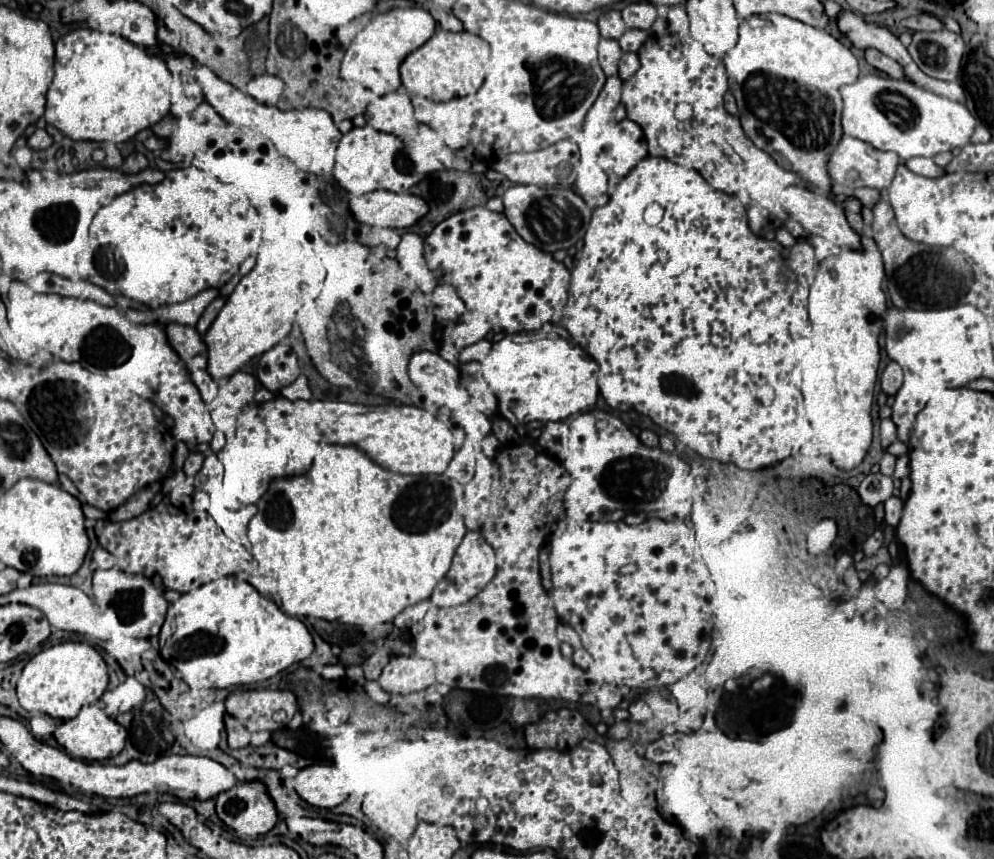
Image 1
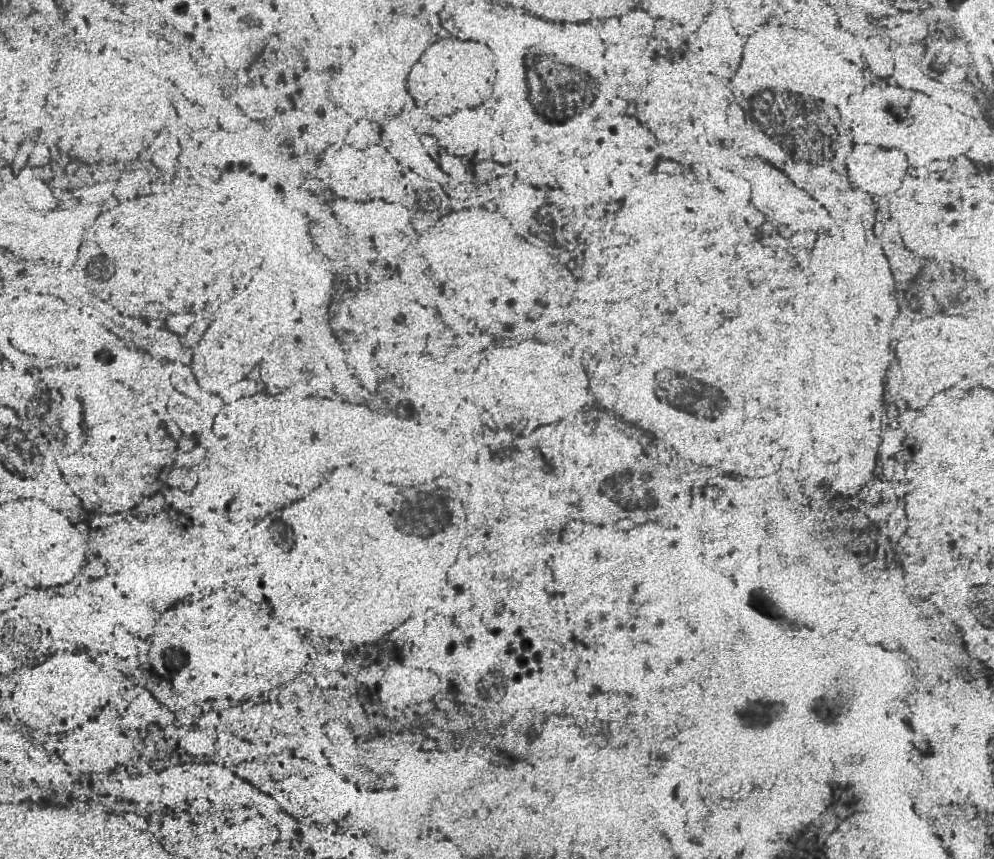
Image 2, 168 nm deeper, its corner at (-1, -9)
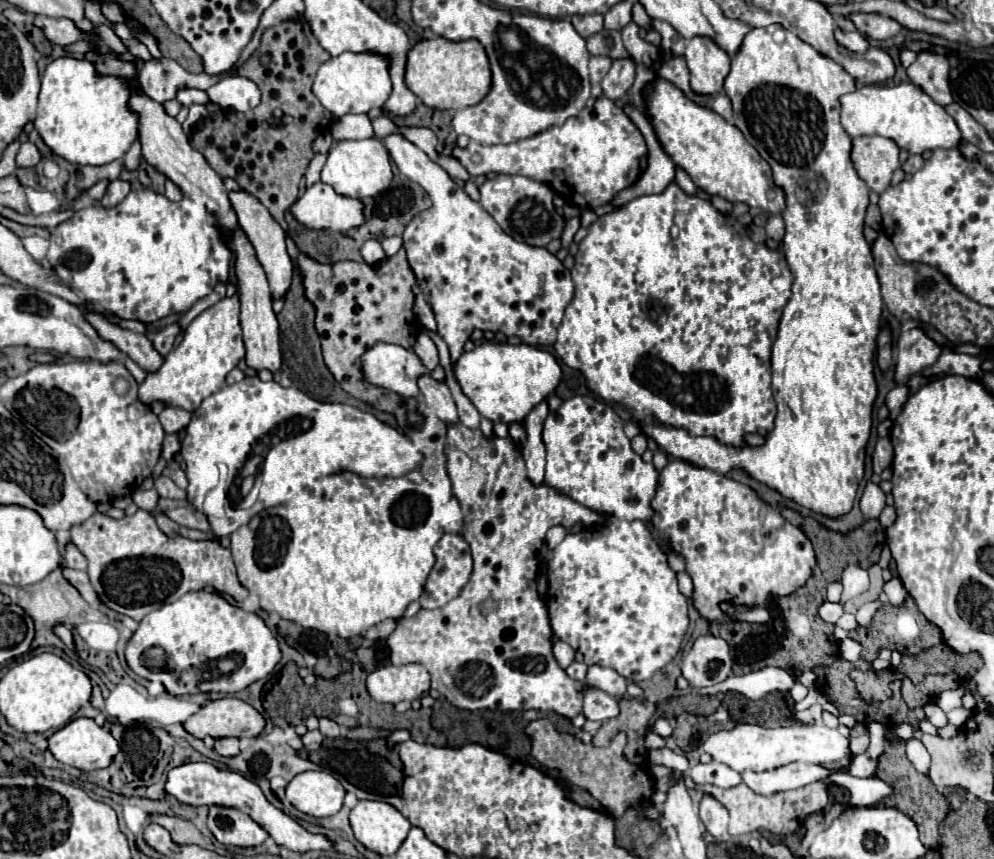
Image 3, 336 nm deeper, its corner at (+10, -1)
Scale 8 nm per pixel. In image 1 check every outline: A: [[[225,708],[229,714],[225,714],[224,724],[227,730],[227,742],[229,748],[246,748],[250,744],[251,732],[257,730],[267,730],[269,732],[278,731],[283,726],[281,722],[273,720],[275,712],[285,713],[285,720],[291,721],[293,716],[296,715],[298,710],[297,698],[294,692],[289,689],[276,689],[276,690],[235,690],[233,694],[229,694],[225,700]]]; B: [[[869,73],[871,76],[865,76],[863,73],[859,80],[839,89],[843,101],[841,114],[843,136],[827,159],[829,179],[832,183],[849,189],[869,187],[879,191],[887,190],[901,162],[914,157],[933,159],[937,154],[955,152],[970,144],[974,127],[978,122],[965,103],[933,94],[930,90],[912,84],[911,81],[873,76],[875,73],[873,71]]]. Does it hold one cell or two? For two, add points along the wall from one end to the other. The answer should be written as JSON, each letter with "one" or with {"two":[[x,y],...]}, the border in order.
{"A":{"two":[[229,714],[233,715],[250,732]]},"B":{"two":[[843,135],[857,137],[883,151],[892,151],[901,161]]}}

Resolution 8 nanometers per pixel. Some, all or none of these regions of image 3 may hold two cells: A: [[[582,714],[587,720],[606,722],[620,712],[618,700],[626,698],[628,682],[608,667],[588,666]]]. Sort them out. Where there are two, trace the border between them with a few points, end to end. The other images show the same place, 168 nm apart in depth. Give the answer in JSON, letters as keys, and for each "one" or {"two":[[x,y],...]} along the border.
{"A":{"two":[[587,687],[598,687],[618,699]]}}

